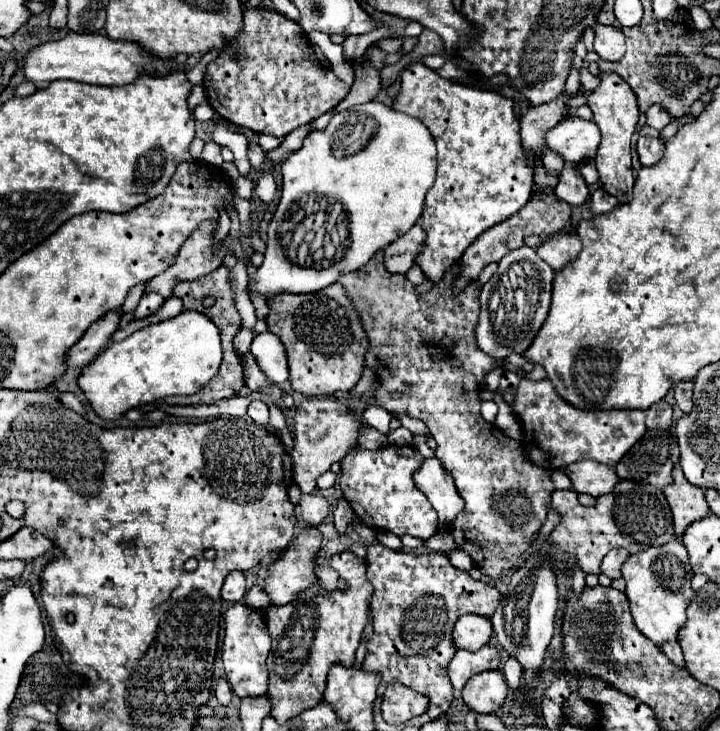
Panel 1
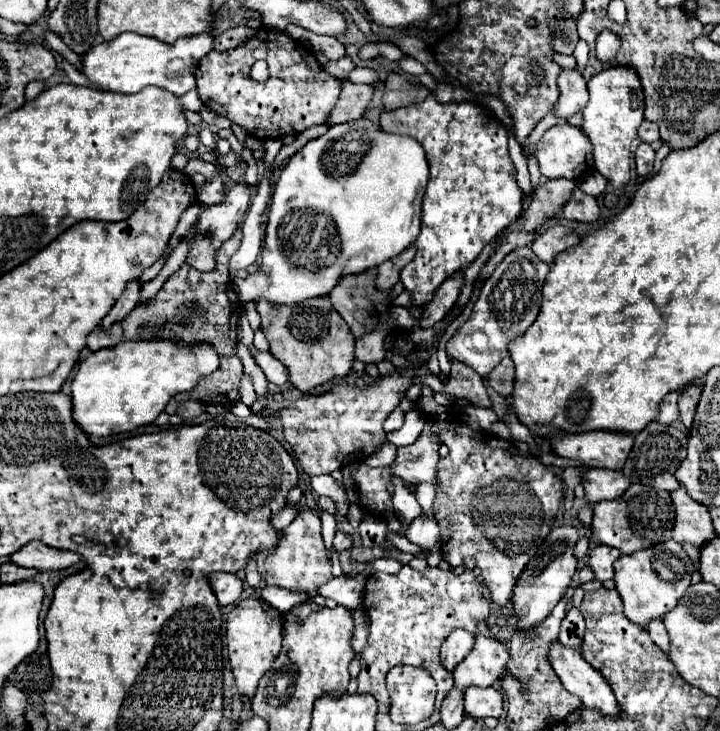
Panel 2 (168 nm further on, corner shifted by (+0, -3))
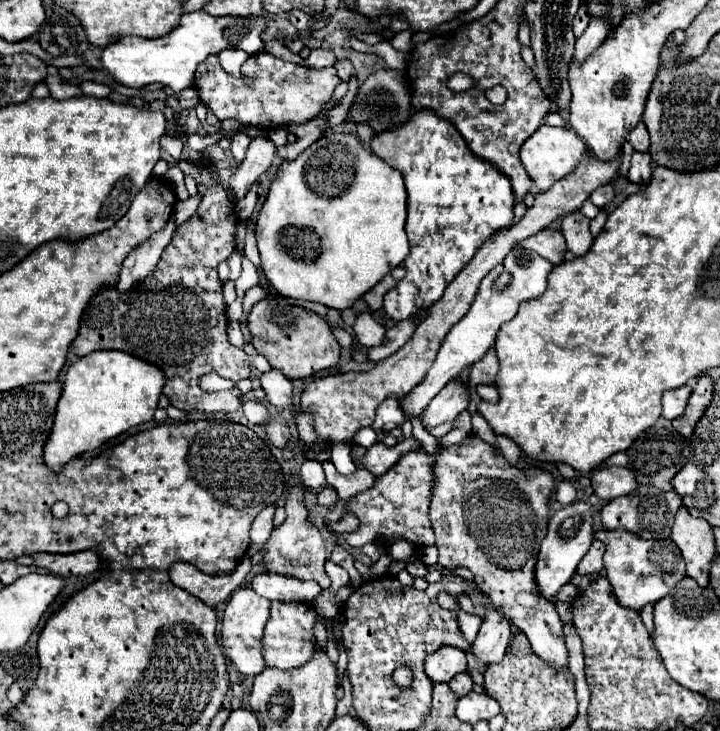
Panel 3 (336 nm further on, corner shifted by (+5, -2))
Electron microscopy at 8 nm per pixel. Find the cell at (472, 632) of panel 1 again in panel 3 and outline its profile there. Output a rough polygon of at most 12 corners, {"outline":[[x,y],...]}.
{"outline":[[442,646],[426,658],[432,682],[466,672],[466,652]]}

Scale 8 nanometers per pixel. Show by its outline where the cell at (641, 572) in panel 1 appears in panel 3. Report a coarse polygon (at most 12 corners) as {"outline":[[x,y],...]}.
{"outline":[[596,532],[624,608],[656,604],[686,576],[670,538]]}

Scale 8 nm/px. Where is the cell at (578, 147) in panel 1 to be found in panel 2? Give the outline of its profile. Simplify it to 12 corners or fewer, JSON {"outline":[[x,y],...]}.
{"outline":[[565,121],[535,145],[545,179],[593,171],[591,141]]}

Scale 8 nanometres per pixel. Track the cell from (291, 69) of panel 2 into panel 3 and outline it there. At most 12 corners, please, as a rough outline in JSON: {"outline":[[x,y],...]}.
{"outline":[[264,50],[246,86],[212,54],[194,88],[218,120],[264,132],[316,118],[340,84]]}

